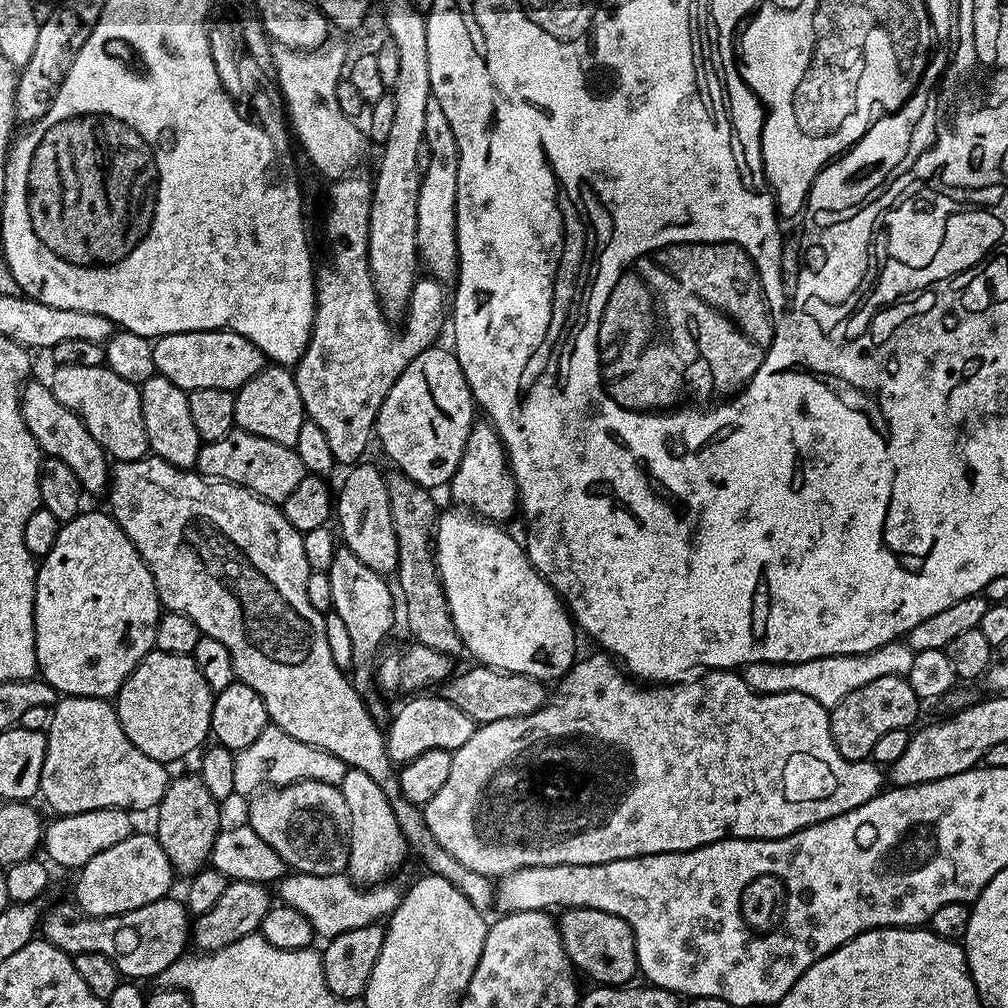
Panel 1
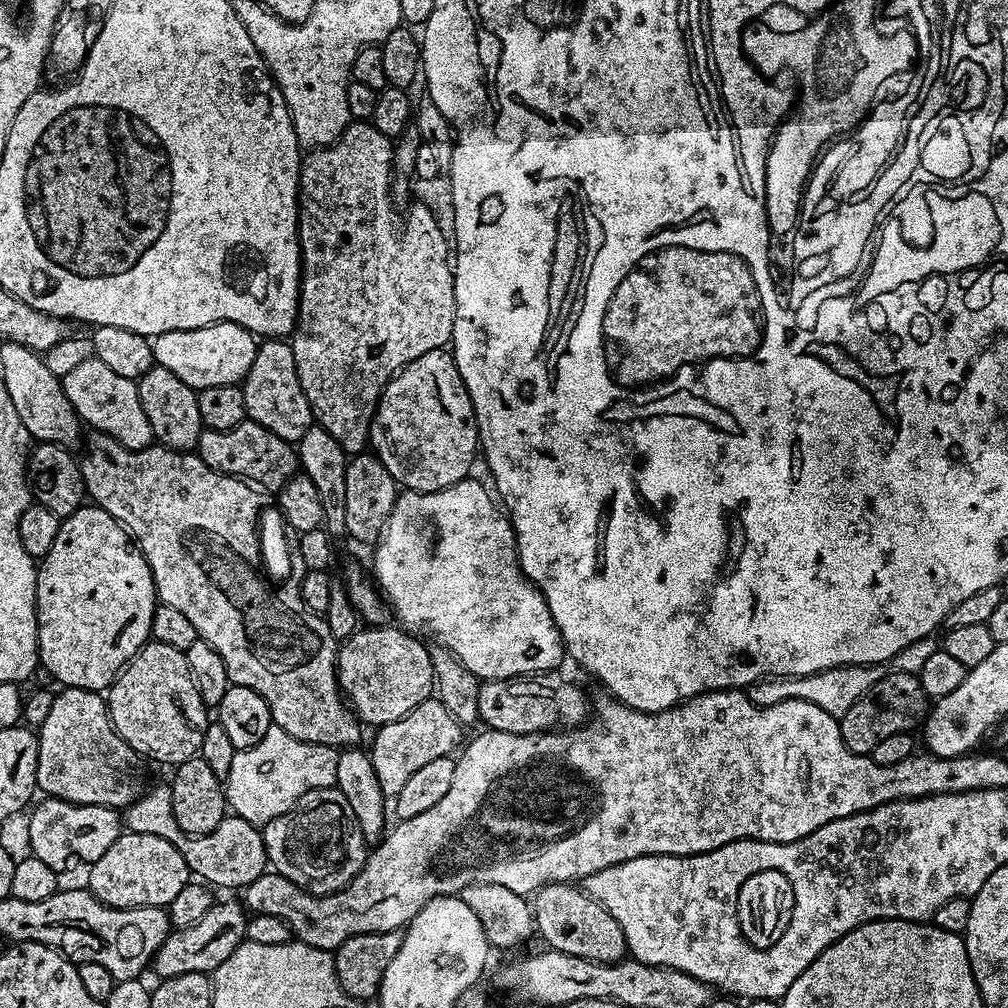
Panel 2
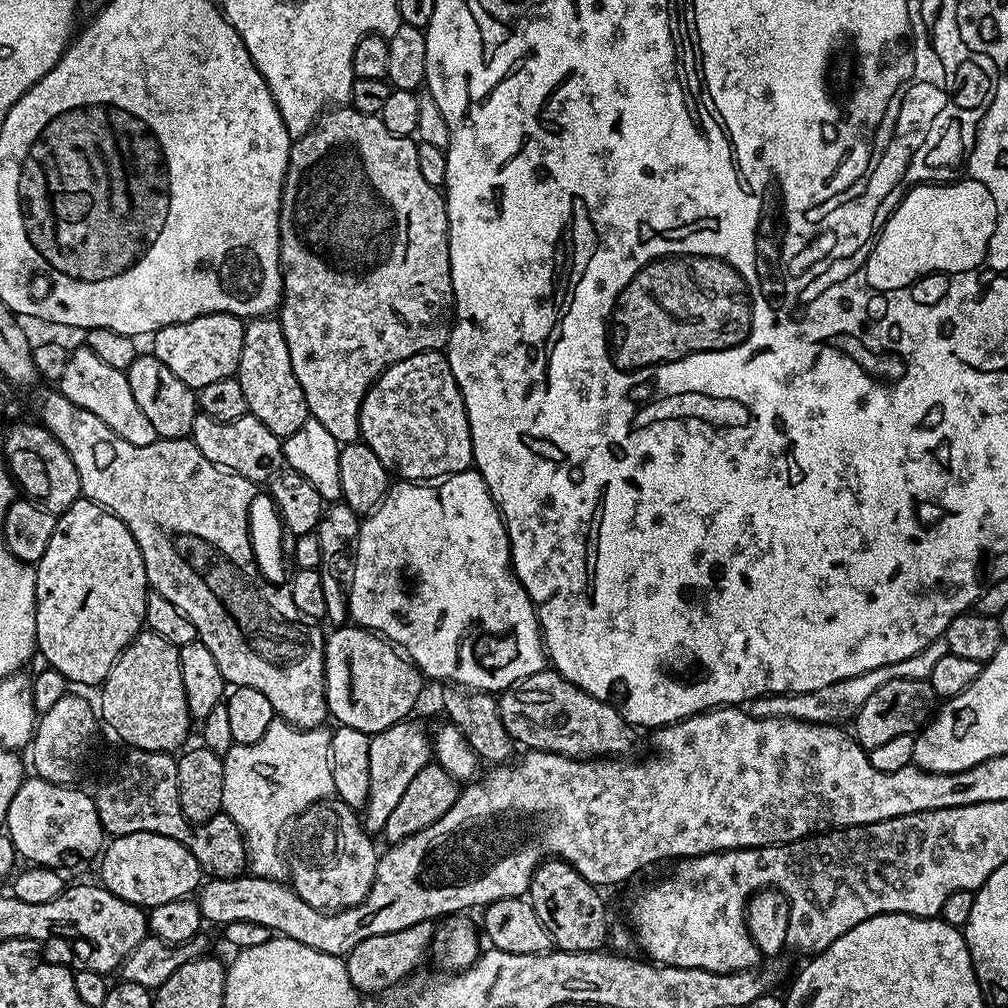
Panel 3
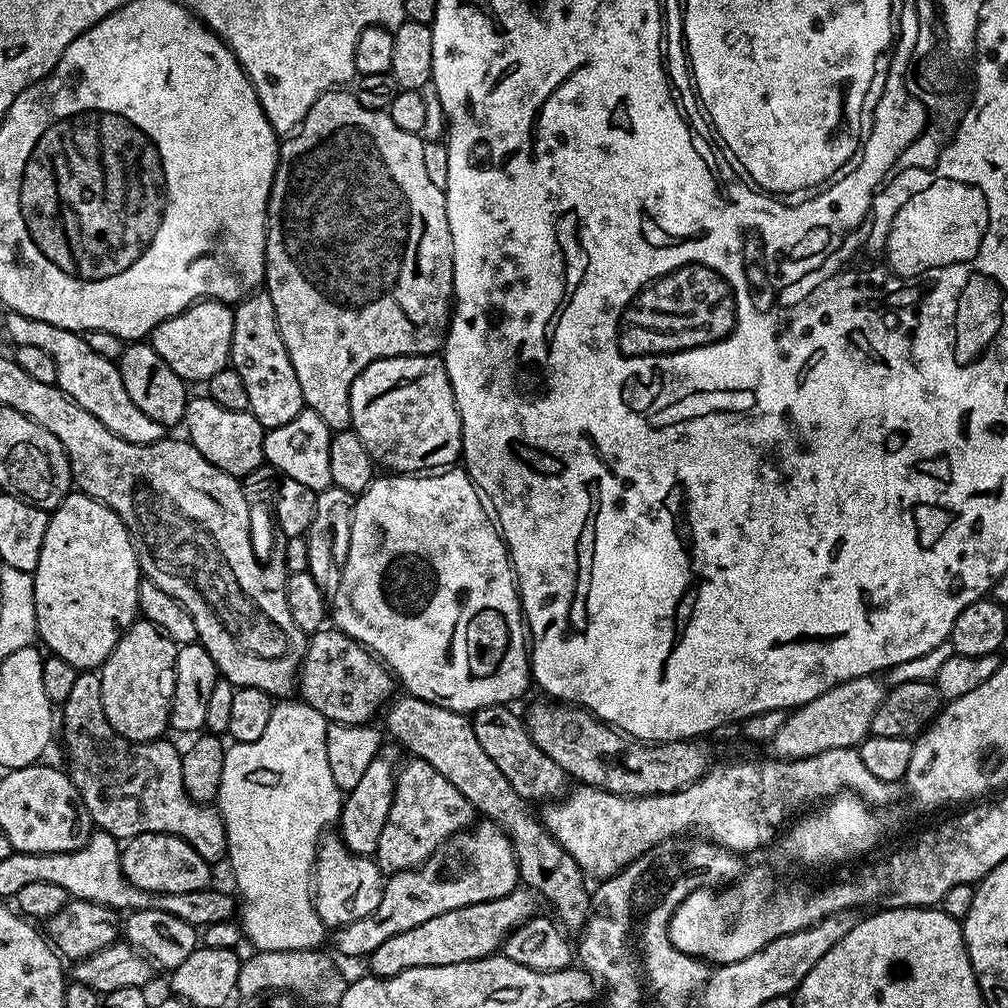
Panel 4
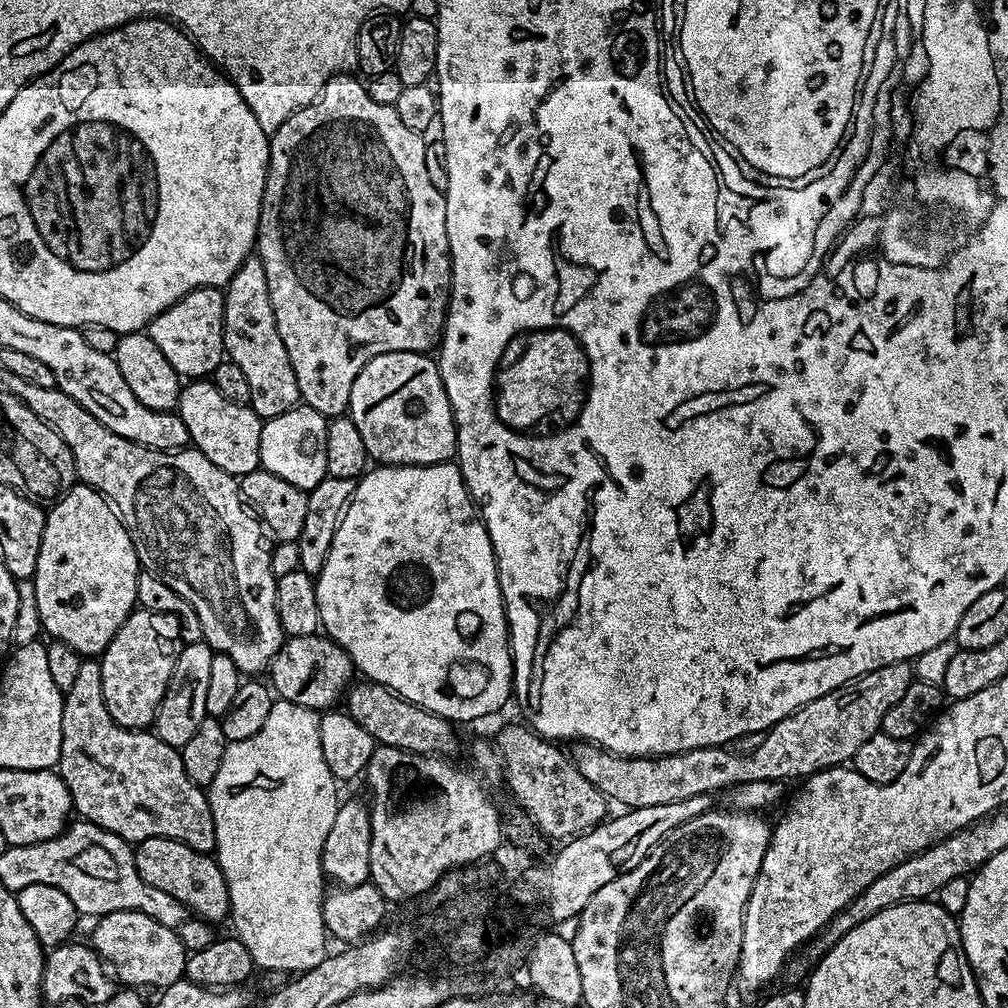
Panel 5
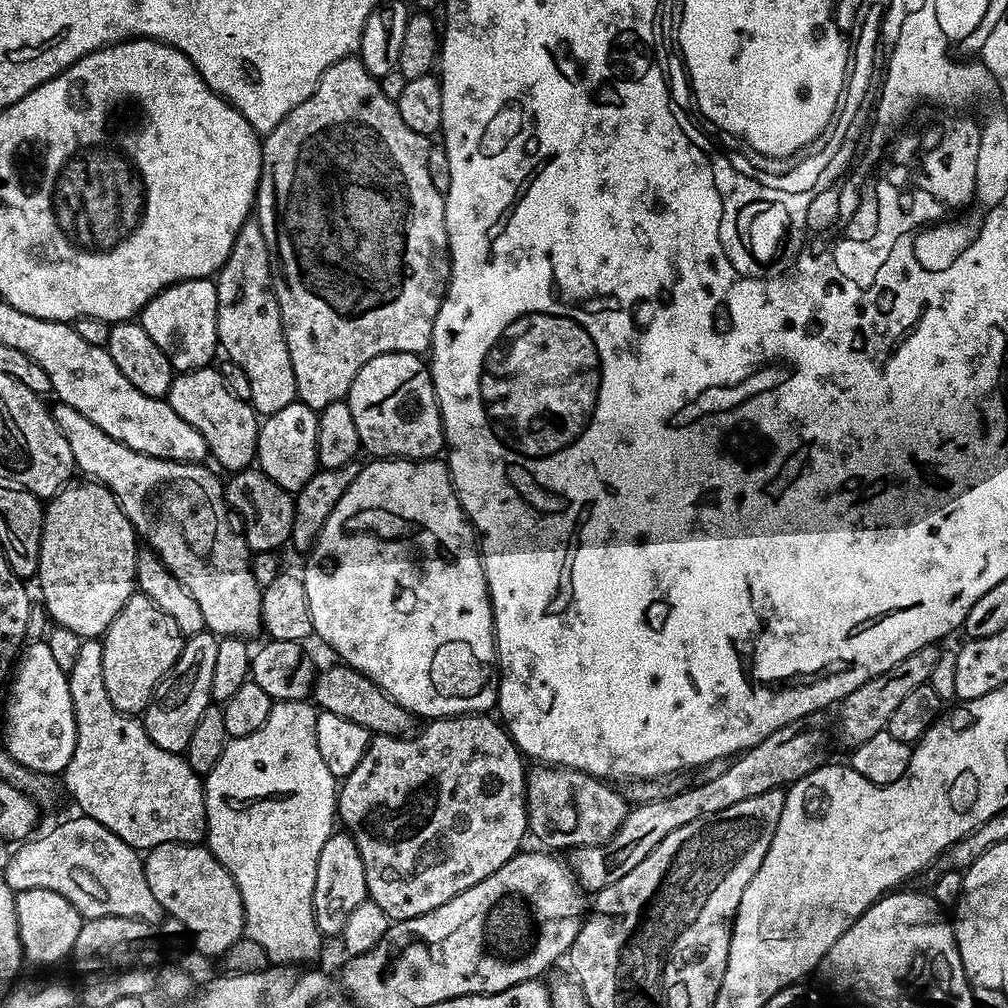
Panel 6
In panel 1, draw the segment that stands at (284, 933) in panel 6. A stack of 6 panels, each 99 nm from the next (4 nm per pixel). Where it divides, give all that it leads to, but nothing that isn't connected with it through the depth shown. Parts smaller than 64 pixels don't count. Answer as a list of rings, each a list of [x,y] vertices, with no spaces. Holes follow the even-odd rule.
[[[269,726],[250,742],[241,752],[235,753],[234,786],[236,792],[255,794],[265,786],[283,786],[297,784],[300,780],[317,780],[339,786],[348,773],[348,765],[334,754],[321,748],[310,746],[306,742],[298,742],[298,738],[290,738],[290,734],[281,728]]]

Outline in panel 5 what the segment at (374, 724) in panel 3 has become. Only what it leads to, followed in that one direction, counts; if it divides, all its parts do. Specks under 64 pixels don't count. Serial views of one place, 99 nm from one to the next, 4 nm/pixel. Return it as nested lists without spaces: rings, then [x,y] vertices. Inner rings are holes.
[[[327,635],[293,636],[285,639],[280,653],[270,662],[270,687],[279,699],[298,706],[328,710],[341,703],[346,689],[353,683],[352,659],[344,648],[339,648]]]

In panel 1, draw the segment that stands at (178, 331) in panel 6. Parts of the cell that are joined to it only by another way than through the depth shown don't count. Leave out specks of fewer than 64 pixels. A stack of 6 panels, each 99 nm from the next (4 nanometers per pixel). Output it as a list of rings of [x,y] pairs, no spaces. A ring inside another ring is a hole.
[[[227,330],[179,332],[155,337],[154,366],[157,373],[185,390],[193,388],[241,388],[266,366],[264,353],[244,336]]]

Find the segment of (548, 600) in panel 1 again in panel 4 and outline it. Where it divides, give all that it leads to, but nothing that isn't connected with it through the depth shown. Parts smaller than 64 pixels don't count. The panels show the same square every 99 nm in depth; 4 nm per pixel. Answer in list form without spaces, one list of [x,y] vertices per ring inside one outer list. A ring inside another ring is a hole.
[[[460,466],[436,470],[431,474],[380,475],[373,479],[365,492],[356,496],[356,505],[352,508],[350,554],[346,558],[342,578],[330,596],[331,623],[383,660],[385,668],[399,681],[403,691],[409,696],[417,696],[426,702],[434,702],[438,706],[446,706],[450,710],[465,714],[495,704],[511,705],[511,700],[518,699],[527,690],[528,684],[530,688],[530,652],[526,647],[526,621],[524,609],[520,606],[516,574],[508,558],[508,548],[504,545],[504,537],[482,499],[480,489]]]

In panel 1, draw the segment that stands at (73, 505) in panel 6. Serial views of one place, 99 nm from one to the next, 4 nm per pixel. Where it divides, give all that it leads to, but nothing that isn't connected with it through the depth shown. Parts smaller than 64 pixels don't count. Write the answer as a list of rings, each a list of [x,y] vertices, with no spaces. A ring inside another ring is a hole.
[[[81,511],[80,515],[72,520],[61,523],[58,542],[39,561],[36,570],[36,605],[34,606],[34,626],[36,627],[36,666],[42,679],[55,688],[57,693],[64,696],[92,696],[112,698],[119,692],[122,682],[142,662],[147,652],[153,651],[156,642],[156,624],[162,615],[162,605],[156,595],[156,583],[150,570],[144,564],[138,550],[130,542],[130,538],[120,529],[120,525],[112,519],[107,511],[88,512]]]

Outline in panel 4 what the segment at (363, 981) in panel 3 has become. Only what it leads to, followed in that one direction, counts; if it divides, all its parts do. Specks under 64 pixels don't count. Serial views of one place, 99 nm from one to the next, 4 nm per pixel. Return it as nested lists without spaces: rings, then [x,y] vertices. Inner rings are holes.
[[[517,886],[502,898],[467,904],[458,910],[446,910],[446,914],[438,914],[422,922],[422,926],[414,926],[410,930],[402,930],[402,934],[386,938],[386,942],[367,957],[366,964],[372,967],[369,968],[371,975],[393,976],[414,966],[450,966],[450,962],[486,958],[503,945],[504,939],[519,924],[532,919],[537,911],[535,899],[537,897],[527,887]]]

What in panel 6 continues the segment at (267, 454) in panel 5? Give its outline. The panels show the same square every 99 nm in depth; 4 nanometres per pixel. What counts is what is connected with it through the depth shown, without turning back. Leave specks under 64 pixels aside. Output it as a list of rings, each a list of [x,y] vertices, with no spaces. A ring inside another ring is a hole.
[[[299,400],[267,417],[260,426],[256,443],[256,462],[268,477],[293,494],[318,471],[317,462],[317,411]]]

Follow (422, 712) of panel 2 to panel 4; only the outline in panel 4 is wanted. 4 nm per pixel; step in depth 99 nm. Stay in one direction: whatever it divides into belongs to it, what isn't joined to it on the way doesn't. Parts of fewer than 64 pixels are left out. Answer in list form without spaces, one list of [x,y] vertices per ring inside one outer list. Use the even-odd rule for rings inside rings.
[[[385,743],[374,758],[374,762],[370,762],[370,767],[364,771],[358,786],[354,786],[354,790],[350,790],[343,797],[338,836],[354,854],[375,857],[378,838],[382,838],[382,826],[386,826],[386,818],[390,814],[396,789],[396,773],[401,763],[400,756],[402,757],[401,749],[395,743]]]

